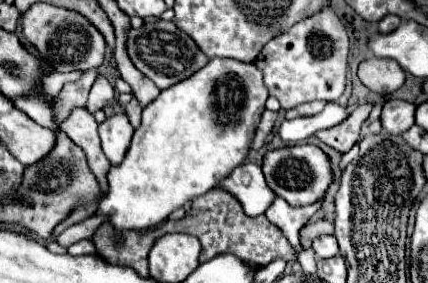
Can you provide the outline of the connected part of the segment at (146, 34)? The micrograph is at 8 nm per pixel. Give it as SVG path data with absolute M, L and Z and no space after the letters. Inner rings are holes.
M157 20L157 22L145 22L139 30L129 28L127 32L127 54L135 68L151 78L157 88L165 90L189 76L193 76L197 70L201 70L209 58L199 50L199 46L189 38L185 32L181 32L173 22Z

